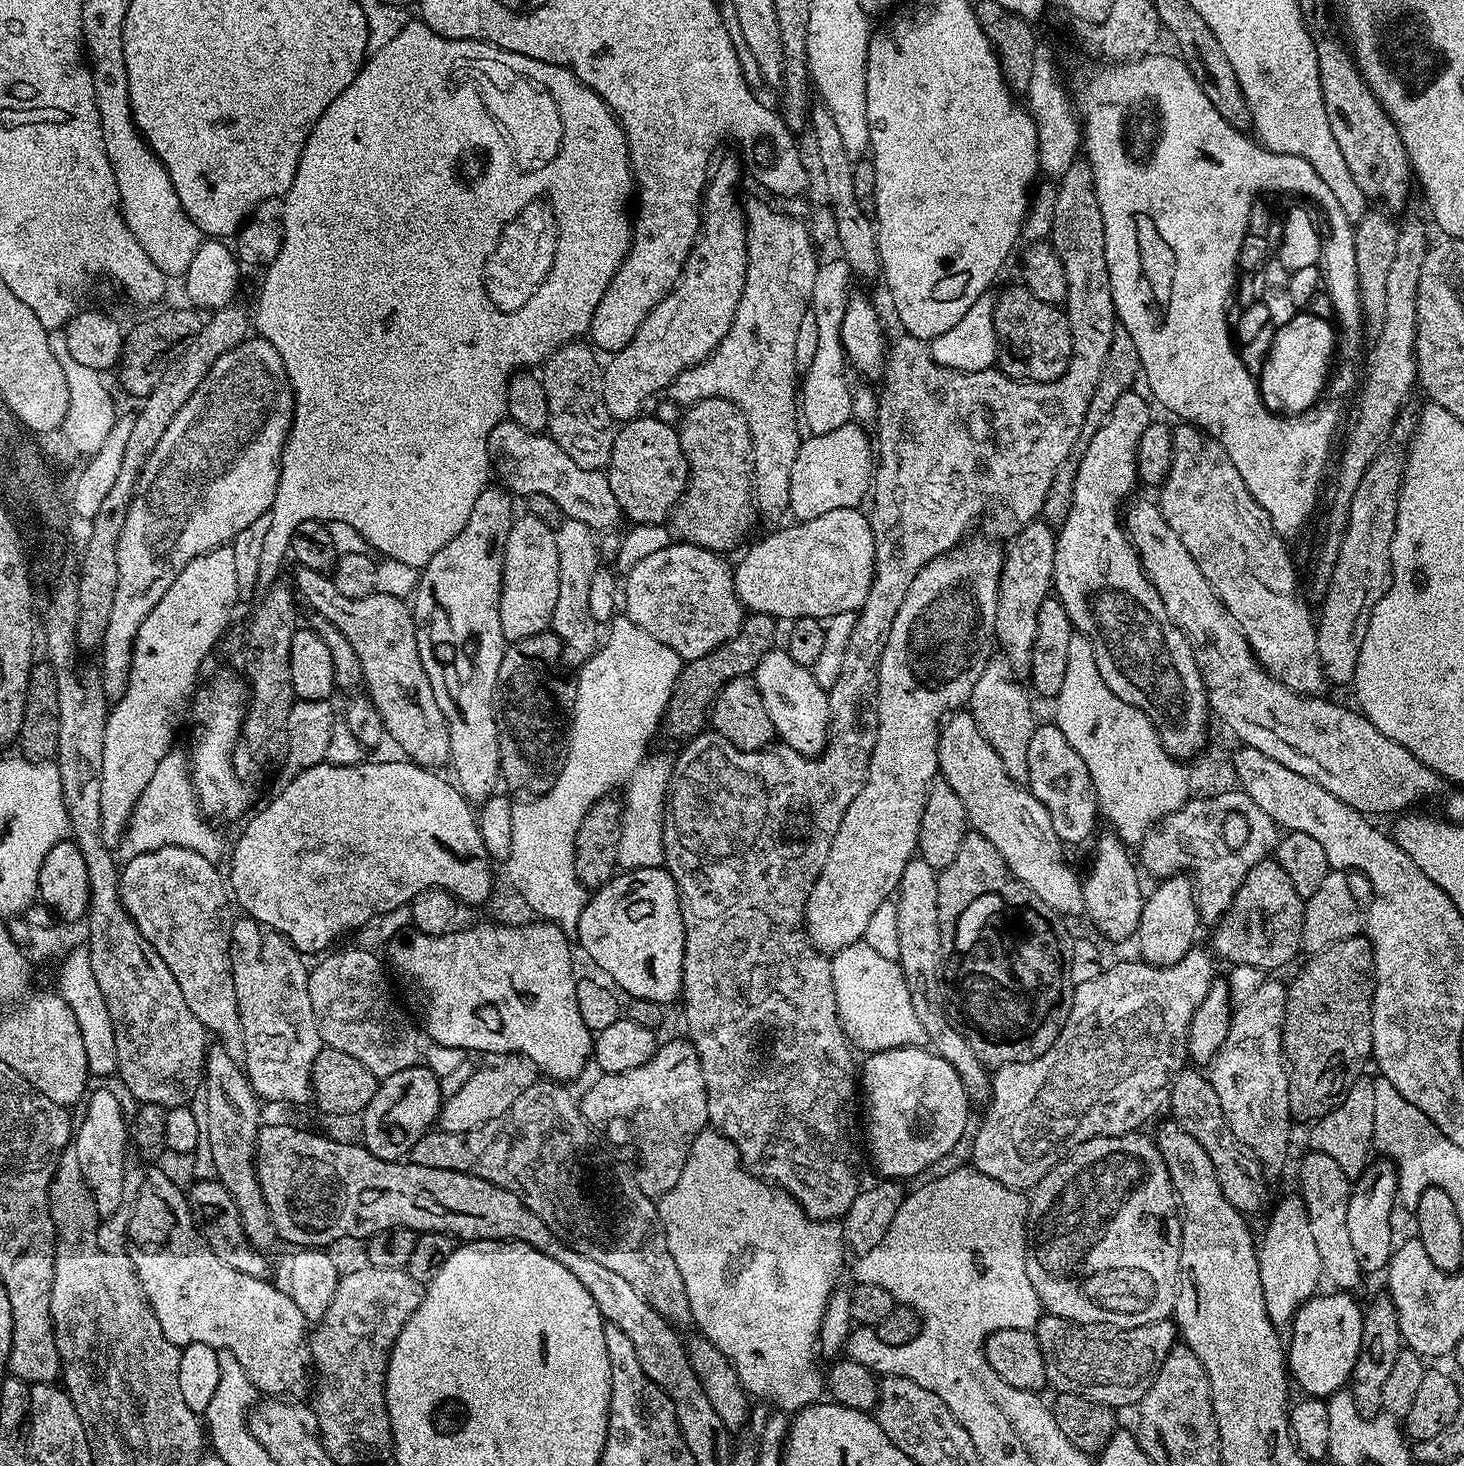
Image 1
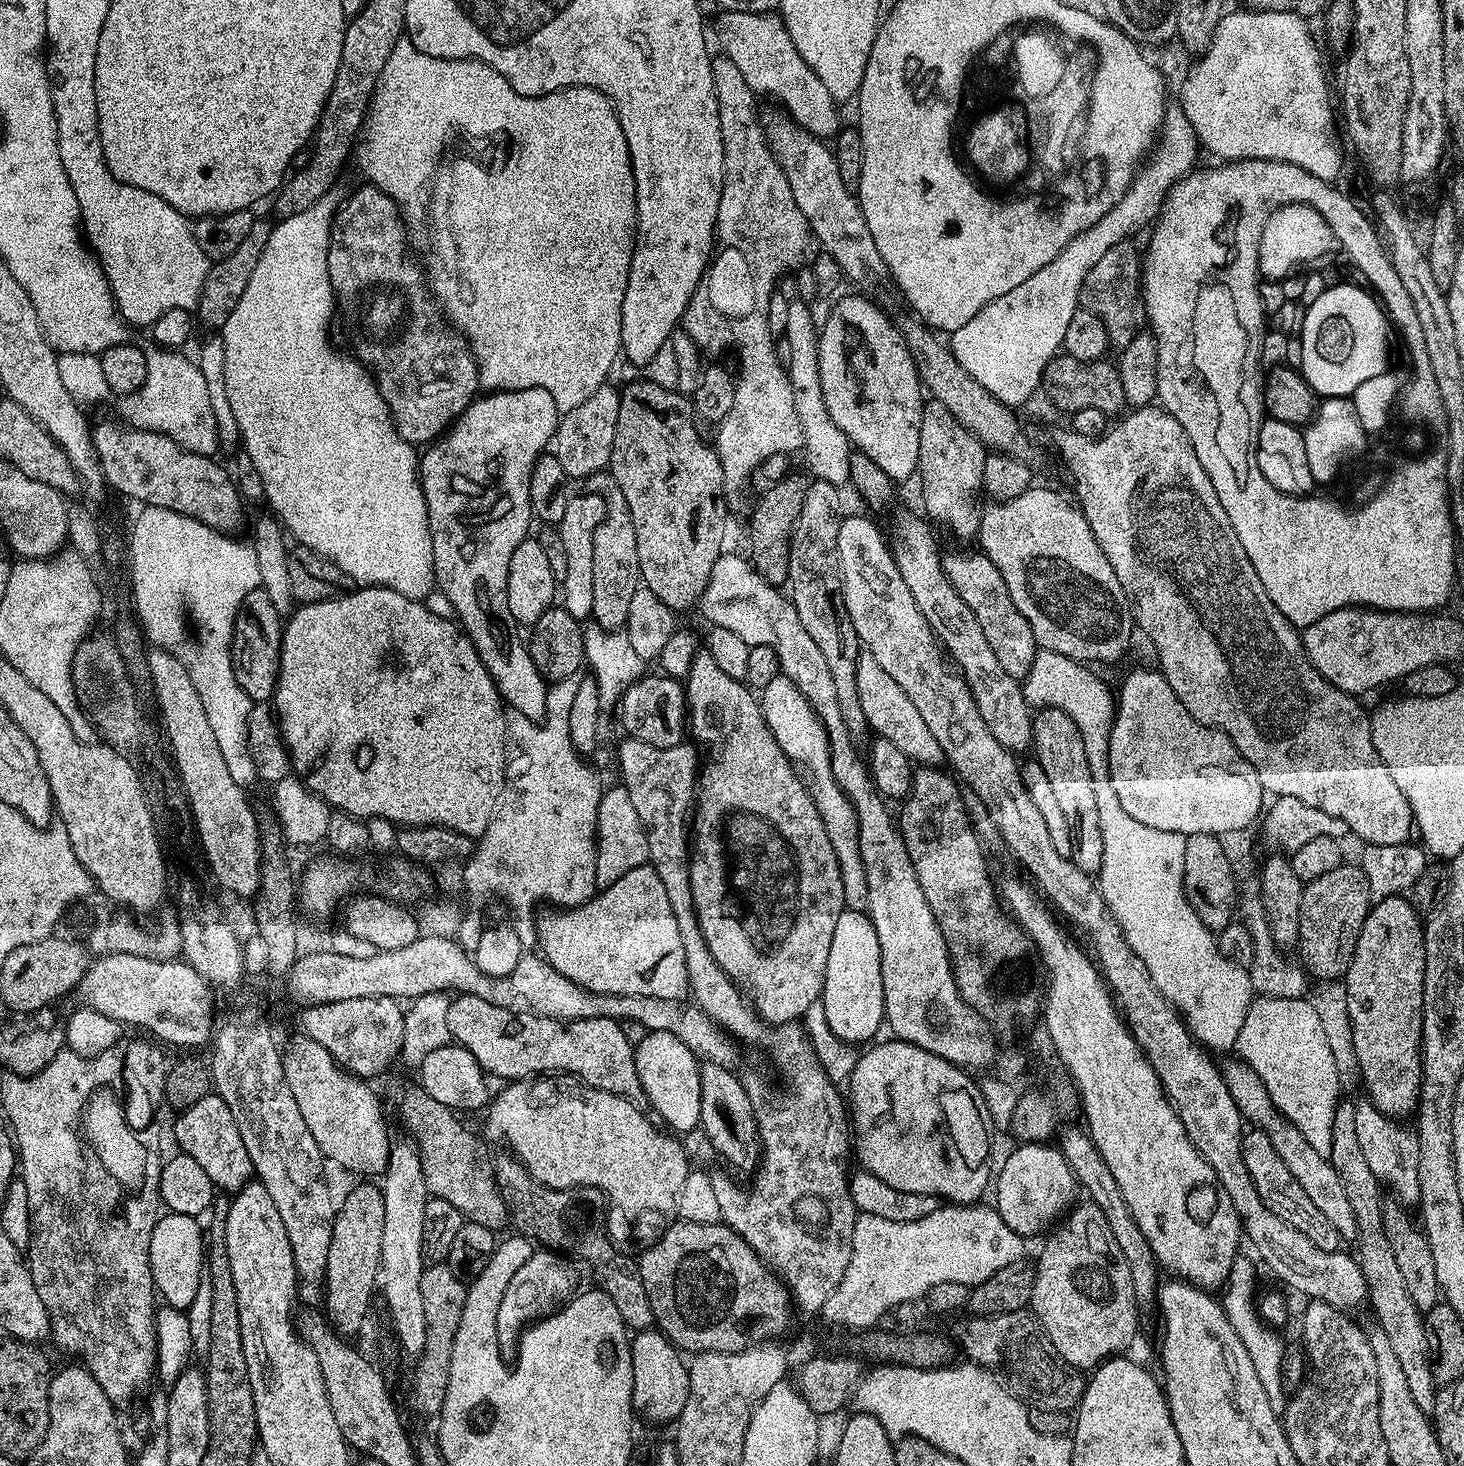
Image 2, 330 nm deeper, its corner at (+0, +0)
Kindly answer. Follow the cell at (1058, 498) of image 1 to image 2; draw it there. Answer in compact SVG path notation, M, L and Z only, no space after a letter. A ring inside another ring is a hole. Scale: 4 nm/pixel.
M1126 239L1110 246L1094 270L1086 274L1080 291L1080 304L1090 310L1090 314L1098 314L1098 318L1102 318L1108 343L1116 350L1130 346L1142 331L1142 252L1132 243L1131 239Z

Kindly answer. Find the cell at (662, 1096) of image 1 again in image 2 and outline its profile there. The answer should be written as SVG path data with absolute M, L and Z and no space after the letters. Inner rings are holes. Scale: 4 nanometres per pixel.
M527 1079L505 1083L504 1089L491 1097L484 1116L483 1135L492 1140L504 1140L513 1148L528 1173L548 1188L596 1188L604 1193L606 1227L610 1242L625 1254L645 1252L677 1219L679 1191L690 1171L688 1156L675 1135L659 1132L633 1101L615 1096L606 1090L590 1088L583 1082L552 1084L545 1092L536 1092Z

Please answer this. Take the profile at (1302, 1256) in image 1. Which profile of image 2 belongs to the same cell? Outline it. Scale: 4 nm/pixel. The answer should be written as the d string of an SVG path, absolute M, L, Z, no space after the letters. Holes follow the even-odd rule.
M1244 1254L1239 1255L1235 1262L1232 1263L1231 1274L1226 1282L1227 1288L1228 1293L1222 1296L1224 1312L1227 1314L1231 1325L1234 1326L1235 1332L1242 1338L1247 1353L1250 1354L1250 1360L1254 1363L1254 1370L1257 1371L1258 1378L1261 1379L1262 1390L1265 1391L1266 1398L1269 1399L1271 1410L1276 1416L1283 1417L1288 1397L1286 1381L1283 1375L1283 1361L1286 1349L1284 1349L1281 1338L1276 1334L1272 1334L1273 1331L1266 1327L1263 1320L1260 1319L1254 1294L1254 1266Z

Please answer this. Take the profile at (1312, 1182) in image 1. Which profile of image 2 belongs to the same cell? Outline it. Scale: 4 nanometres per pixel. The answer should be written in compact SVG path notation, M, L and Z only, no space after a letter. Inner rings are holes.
M1259 1130L1245 1131L1240 1149L1242 1158L1246 1162L1246 1170L1252 1178L1258 1194L1264 1199L1265 1206L1272 1212L1283 1216L1288 1223L1302 1228L1304 1233L1312 1239L1314 1246L1318 1246L1318 1250L1341 1251L1342 1241L1338 1230L1334 1230L1334 1226L1325 1220L1324 1215L1314 1206L1314 1202L1310 1202L1310 1198L1306 1198L1306 1190L1302 1190L1300 1183L1294 1178L1294 1174L1290 1174L1290 1170L1286 1170L1286 1162L1282 1162L1282 1158L1278 1158L1267 1134Z

